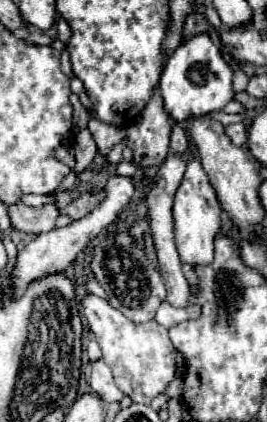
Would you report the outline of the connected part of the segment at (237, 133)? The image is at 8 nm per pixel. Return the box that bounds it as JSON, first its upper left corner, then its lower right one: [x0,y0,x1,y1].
[225,123,247,145]

